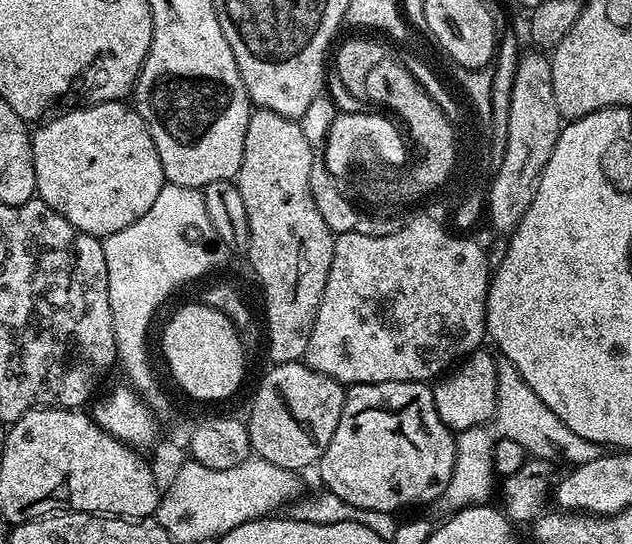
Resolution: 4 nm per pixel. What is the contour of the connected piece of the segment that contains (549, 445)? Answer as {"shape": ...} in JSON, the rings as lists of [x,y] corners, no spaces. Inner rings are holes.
{"shape":[[[496,359],[497,370],[497,396],[496,410],[493,419],[493,427],[496,433],[505,438],[513,438],[513,442],[518,442],[520,446],[525,446],[525,450],[532,457],[539,458],[543,452],[556,452],[559,456],[564,456],[568,460],[568,465],[574,466],[593,462],[593,458],[601,458],[605,454],[604,445],[597,442],[589,442],[589,438],[581,438],[581,434],[573,434],[537,394],[533,394],[533,389],[529,387],[529,382],[521,378],[517,366],[513,366],[507,359]]]}

